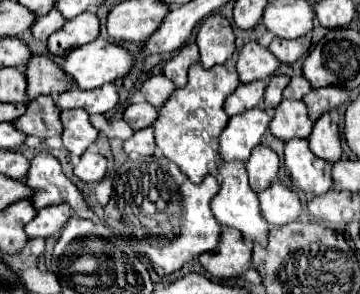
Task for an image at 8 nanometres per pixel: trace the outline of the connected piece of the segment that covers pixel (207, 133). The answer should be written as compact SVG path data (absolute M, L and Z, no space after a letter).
M195 62L189 68L187 84L177 88L159 108L159 116L153 124L155 144L161 154L175 162L179 170L187 174L195 184L199 184L209 174L207 164L217 162L217 138L223 126L227 126L229 118L223 110L223 100L237 88L237 84L237 70L227 68L225 64L217 64L207 70L201 66L201 62Z

